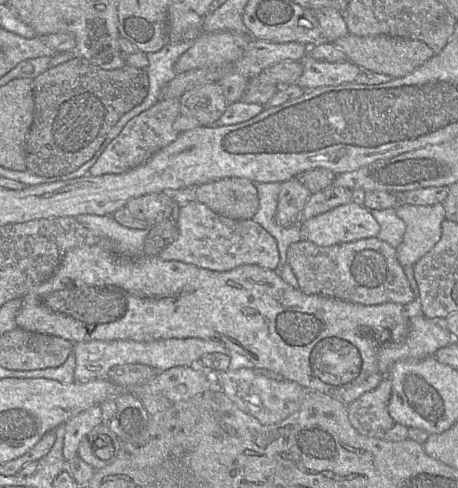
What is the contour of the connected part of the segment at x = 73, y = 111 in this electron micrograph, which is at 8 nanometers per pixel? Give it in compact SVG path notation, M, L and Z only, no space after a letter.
M75 55L73 59L67 62L57 66L49 67L47 70L33 79L34 118L25 141L25 163L27 170L43 177L60 177L77 170L94 156L94 154L98 151L104 142L109 131L114 127L119 119L145 99L148 94L148 90L149 79L147 71L144 69L136 68L127 63L125 63L125 65L121 68L107 70L91 63L79 55Z

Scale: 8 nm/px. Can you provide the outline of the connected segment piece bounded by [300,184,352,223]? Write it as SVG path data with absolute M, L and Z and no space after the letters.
M331 185L311 194L300 215L300 223L308 221L335 207L352 201L352 191L348 188Z

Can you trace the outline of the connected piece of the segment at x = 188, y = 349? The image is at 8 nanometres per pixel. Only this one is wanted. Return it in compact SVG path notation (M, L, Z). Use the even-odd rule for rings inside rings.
M171 338L148 342L133 340L88 341L74 343L75 355L74 377L77 382L108 378L110 369L121 364L144 364L153 368L156 373L176 366L196 366L202 356L209 353L230 355L230 350L220 342L200 338Z

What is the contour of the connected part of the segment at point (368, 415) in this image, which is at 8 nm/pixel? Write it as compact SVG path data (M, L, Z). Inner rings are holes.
M384 378L372 391L366 392L347 406L351 425L362 435L383 438L395 422L389 415L388 403L392 383Z

